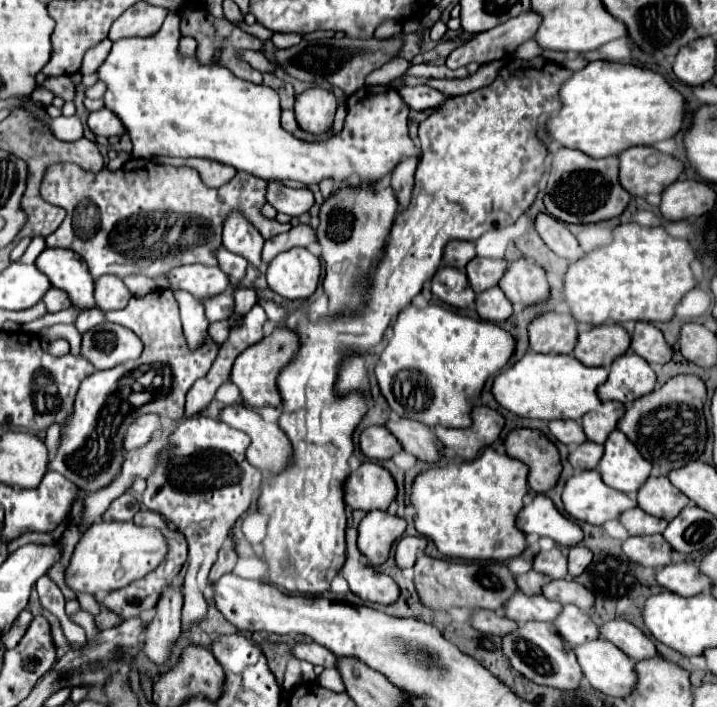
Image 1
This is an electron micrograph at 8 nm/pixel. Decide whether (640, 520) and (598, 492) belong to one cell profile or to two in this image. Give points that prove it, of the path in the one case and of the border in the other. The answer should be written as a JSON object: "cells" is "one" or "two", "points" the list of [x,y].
{"cells":"two","points":[[630,536],[626,528],[620,523],[620,515],[624,511],[637,506]]}

